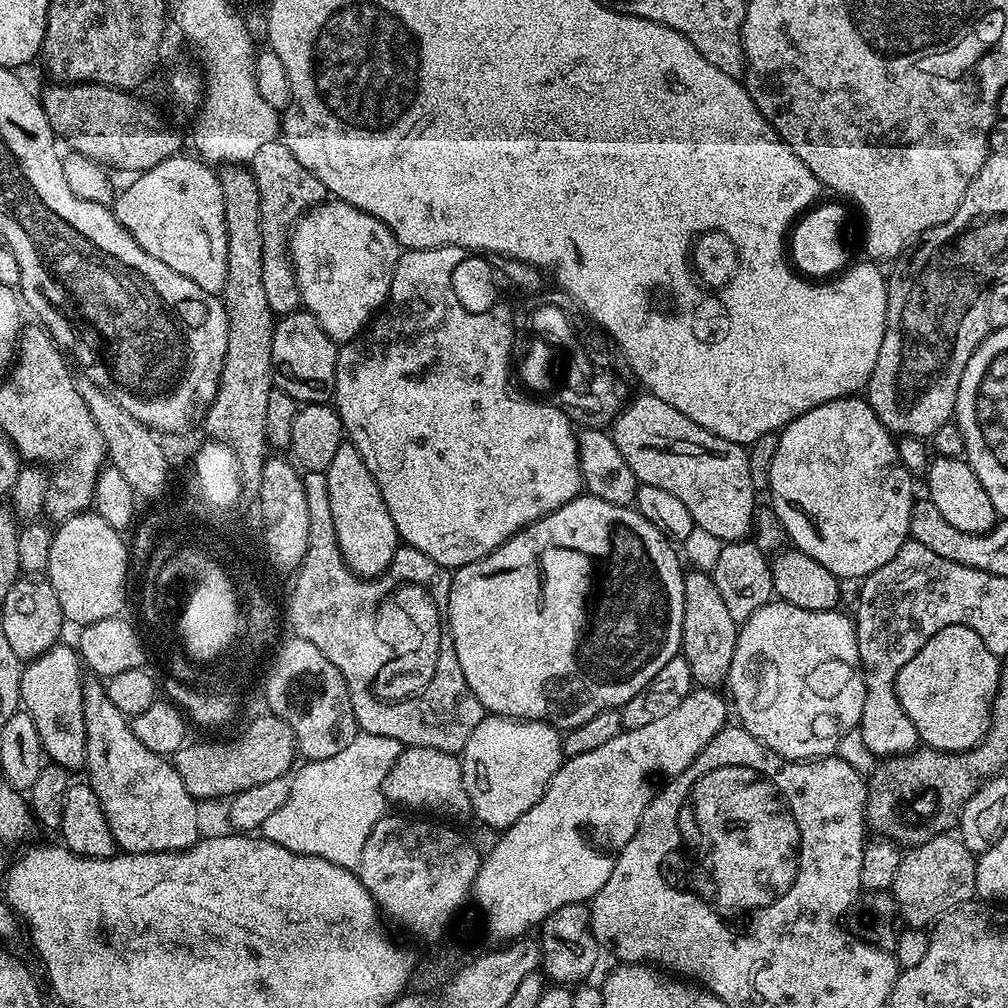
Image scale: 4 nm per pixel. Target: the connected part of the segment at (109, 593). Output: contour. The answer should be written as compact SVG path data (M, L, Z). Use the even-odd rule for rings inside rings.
M92 510L69 516L61 524L64 525L60 529L57 527L52 533L46 579L54 586L54 594L58 594L58 603L62 606L65 621L69 625L83 626L102 618L121 615L125 611L124 591L128 588L128 548L120 537L123 535Z

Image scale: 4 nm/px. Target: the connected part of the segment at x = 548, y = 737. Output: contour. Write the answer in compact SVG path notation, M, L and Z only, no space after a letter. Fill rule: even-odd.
M485 715L484 720L474 726L474 734L470 734L459 757L466 794L470 794L472 803L472 816L497 830L514 826L514 822L518 822L518 818L522 818L522 814L542 798L546 786L550 786L565 759L561 729L540 720L512 720L508 716Z

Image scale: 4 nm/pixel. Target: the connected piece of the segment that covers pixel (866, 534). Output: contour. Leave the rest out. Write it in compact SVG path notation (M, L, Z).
M859 395L843 396L834 402L814 406L814 410L789 422L779 437L767 491L772 492L770 507L778 514L789 541L845 581L855 576L866 577L886 566L909 539L914 476L899 460L897 441L888 428L882 426L867 399Z

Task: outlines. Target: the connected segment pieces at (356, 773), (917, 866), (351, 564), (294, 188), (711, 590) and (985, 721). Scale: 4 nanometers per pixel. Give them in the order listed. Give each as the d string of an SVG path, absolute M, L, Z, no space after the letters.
M357 731L350 746L346 746L346 750L338 750L334 758L305 763L305 768L292 776L290 798L286 798L286 802L282 802L282 806L278 806L278 810L266 818L262 829L263 839L300 856L317 856L331 864L355 869L362 858L362 846L366 846L366 838L370 838L370 832L386 814L384 783L388 781L394 762L404 750L405 745L400 744L398 738L382 738L382 734Z
M956 834L930 838L930 842L907 849L890 885L899 919L909 928L927 929L959 904L969 903L976 896L976 861Z
M350 442L338 446L338 454L334 454L334 462L330 462L326 473L326 486L330 514L334 518L334 534L340 547L339 559L344 559L348 563L345 564L347 571L356 576L383 576L393 567L392 559L396 556L398 537L394 518L390 518L390 510L386 510L386 502L382 498L382 490L378 490L374 474L366 470L362 454L358 454Z
M283 139L266 142L250 162L252 177L258 182L258 194L262 206L262 284L266 286L266 302L270 302L273 317L279 318L291 312L301 311L300 287L290 255L290 233L293 224L309 208L325 203L326 193L322 182L290 154Z
M685 571L680 652L689 664L693 685L715 689L727 681L737 631L738 622L730 618L730 610L726 610L722 594L718 594L718 586L714 586L711 575L707 571Z
M966 626L938 630L896 675L896 697L914 722L920 744L940 752L977 748L988 733L992 699L1000 689L1001 657L990 654L986 642Z

